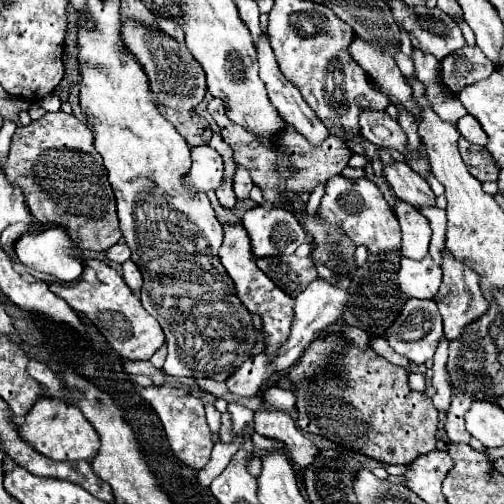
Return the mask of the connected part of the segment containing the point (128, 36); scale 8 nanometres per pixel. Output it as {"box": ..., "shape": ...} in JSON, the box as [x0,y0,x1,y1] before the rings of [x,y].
{"box":[123,19,207,113],"shape":[[[123,19],[123,41],[127,41],[131,53],[135,53],[139,61],[143,61],[143,69],[147,69],[151,81],[151,91],[155,93],[155,99],[159,103],[181,113],[181,111],[191,111],[195,105],[203,101],[207,91],[205,73],[183,43],[165,37],[157,25],[147,27],[129,19]]]}

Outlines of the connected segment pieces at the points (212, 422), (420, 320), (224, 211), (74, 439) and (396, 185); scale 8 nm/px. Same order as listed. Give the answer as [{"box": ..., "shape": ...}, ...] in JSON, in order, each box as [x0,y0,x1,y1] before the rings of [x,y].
[{"box":[205,401,221,437],"shape":[[[209,401],[205,405],[205,411],[207,411],[207,423],[209,423],[211,431],[215,433],[215,437],[219,437],[219,431],[221,431],[221,413],[217,411],[217,407],[215,407],[213,401]]]},{"box":[385,299,443,365],"shape":[[[409,299],[401,313],[397,315],[397,319],[391,323],[391,327],[385,331],[385,339],[391,343],[391,347],[405,355],[411,363],[415,365],[421,365],[425,363],[427,359],[431,359],[435,355],[435,349],[437,349],[437,343],[441,339],[441,331],[443,331],[443,321],[439,317],[439,311],[437,311],[437,305],[433,299],[429,301],[423,301],[423,299]]]},{"box":[211,197,241,227],"shape":[[[213,197],[213,199],[211,199],[211,205],[213,205],[213,209],[215,209],[215,213],[217,213],[217,219],[221,221],[221,225],[223,225],[223,227],[225,227],[225,225],[235,225],[235,223],[239,223],[239,225],[241,225],[239,215],[237,215],[233,209],[223,207],[223,205],[219,203],[219,199],[217,199],[217,197]]]},{"box":[19,397,101,461],"shape":[[[39,397],[31,411],[25,415],[19,431],[29,445],[33,445],[39,453],[47,455],[49,459],[59,461],[75,461],[75,459],[93,459],[101,447],[99,433],[89,423],[89,419],[77,409],[75,405],[67,405],[63,399],[57,397]]]},{"box":[383,161,435,207],"shape":[[[397,161],[391,167],[385,165],[383,175],[391,189],[395,191],[395,195],[405,203],[413,207],[435,207],[433,189],[405,161]]]}]

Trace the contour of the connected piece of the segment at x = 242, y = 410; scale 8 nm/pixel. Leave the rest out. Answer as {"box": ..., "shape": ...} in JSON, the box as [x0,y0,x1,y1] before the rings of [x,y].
{"box":[229,403,253,435],"shape":[[[229,403],[229,413],[233,417],[233,435],[239,433],[247,423],[253,421],[253,411],[239,403]]]}

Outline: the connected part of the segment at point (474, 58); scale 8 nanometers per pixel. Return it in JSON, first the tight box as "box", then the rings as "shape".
{"box":[441,45,495,93],"shape":[[[465,45],[463,49],[447,55],[441,61],[443,83],[453,93],[459,93],[463,85],[487,79],[493,71],[495,65],[491,65],[491,61],[483,55],[483,51],[477,45]]]}

